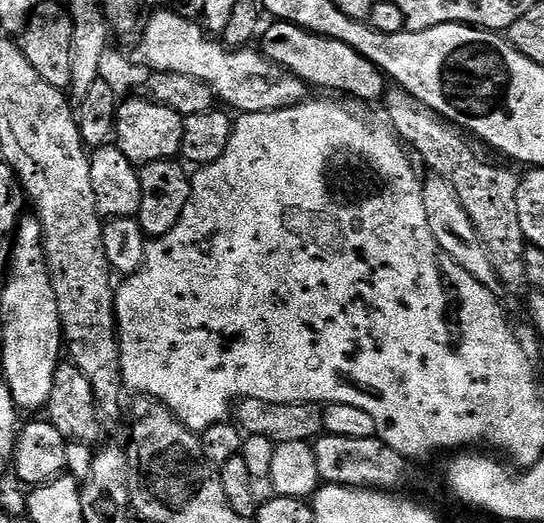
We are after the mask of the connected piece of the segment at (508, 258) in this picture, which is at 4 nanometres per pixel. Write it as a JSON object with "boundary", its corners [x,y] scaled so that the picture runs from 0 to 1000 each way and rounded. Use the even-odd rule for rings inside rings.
{"boundary":[[[721,172],[711,178],[713,229],[719,250],[759,293],[779,304],[779,314],[792,335],[809,337],[842,371],[849,402],[864,409],[871,440],[890,467],[893,486],[908,509],[921,545],[936,543],[941,551],[965,549],[967,509],[963,478],[967,461],[960,447],[960,424],[952,424],[952,379],[949,365],[956,354],[950,331],[934,321],[917,321],[897,306],[888,306],[868,285],[869,270],[847,247],[811,229],[800,216],[767,201],[752,176]]]}

